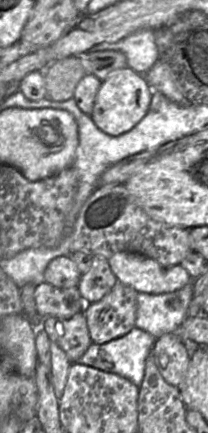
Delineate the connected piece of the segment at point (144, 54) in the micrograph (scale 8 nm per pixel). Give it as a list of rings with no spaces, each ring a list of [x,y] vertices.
[[[141,29],[118,42],[103,42],[95,45],[91,51],[119,51],[126,56],[126,67],[138,74],[145,75],[159,59],[155,43],[155,31]]]

